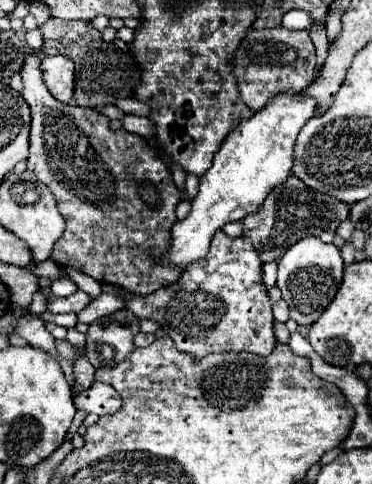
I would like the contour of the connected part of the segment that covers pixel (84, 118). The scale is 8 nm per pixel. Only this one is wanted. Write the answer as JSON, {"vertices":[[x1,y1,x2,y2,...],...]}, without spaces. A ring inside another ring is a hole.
{"vertices":[[36,52,26,54,20,76,24,82,22,96,26,98,32,110,30,156,26,164,28,170,34,172,38,182,50,188,56,206,66,220,66,230,54,244,52,260,58,266,70,266,74,270,92,276,102,284,114,284,134,294,152,294,154,290,178,280,180,270,166,270,166,266,154,266,154,258,158,258,158,254,164,254,170,246,170,226,176,220,176,206,184,194,182,190,176,188,166,162,154,152,154,148,150,148,144,142,142,136,126,132,124,128,114,130,110,126,108,116,90,108,78,108,58,102,48,92,42,80,40,56],[144,184,154,186,158,194,156,206,148,206,144,202,142,198]]}

